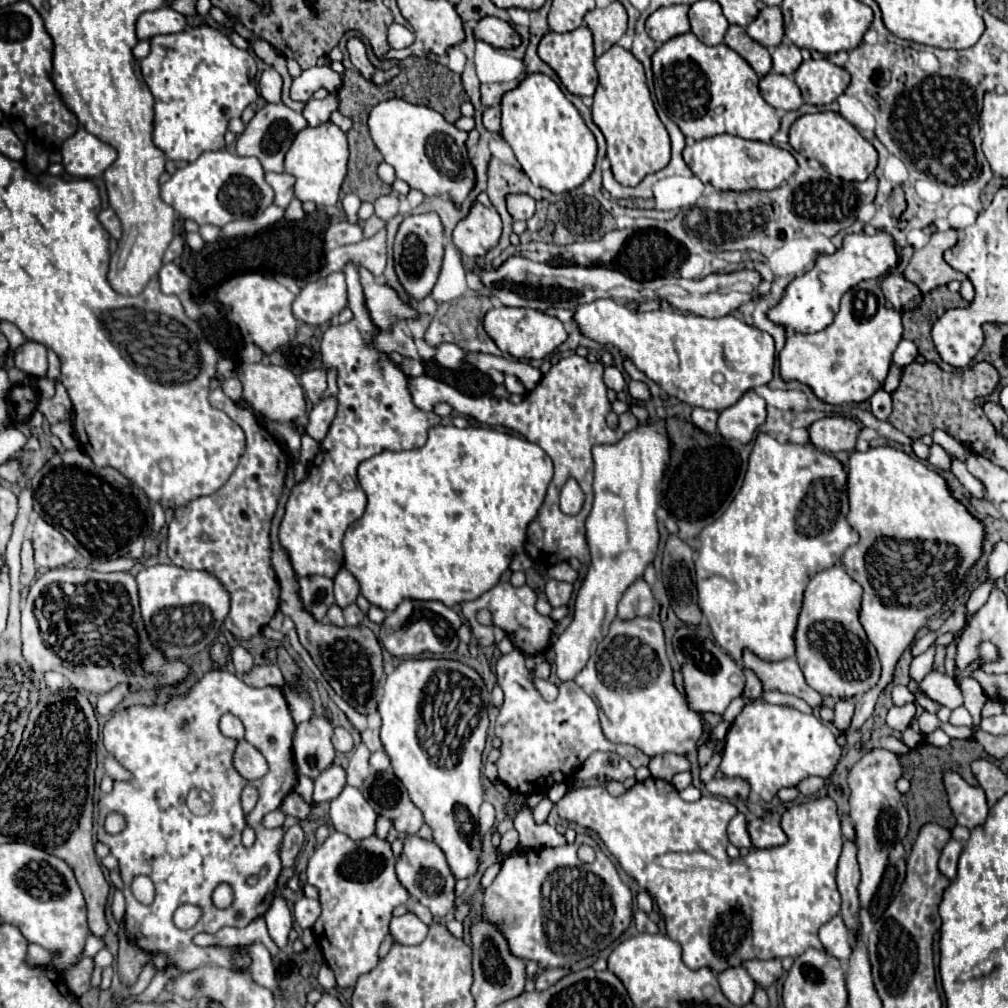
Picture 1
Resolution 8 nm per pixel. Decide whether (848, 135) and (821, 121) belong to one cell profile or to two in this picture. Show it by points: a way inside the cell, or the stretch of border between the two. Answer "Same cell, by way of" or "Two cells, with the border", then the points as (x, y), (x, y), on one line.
Same cell, by way of (832, 133)

